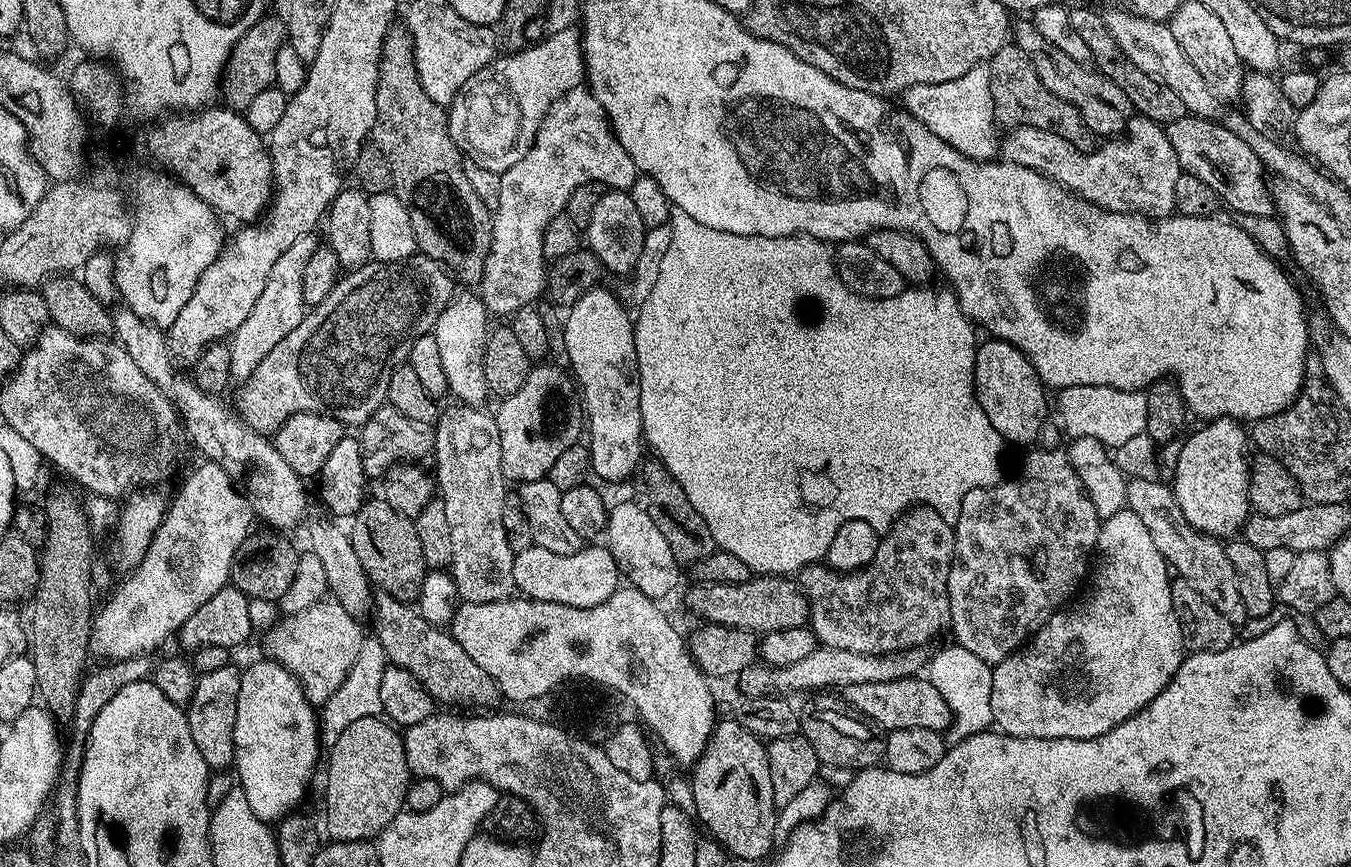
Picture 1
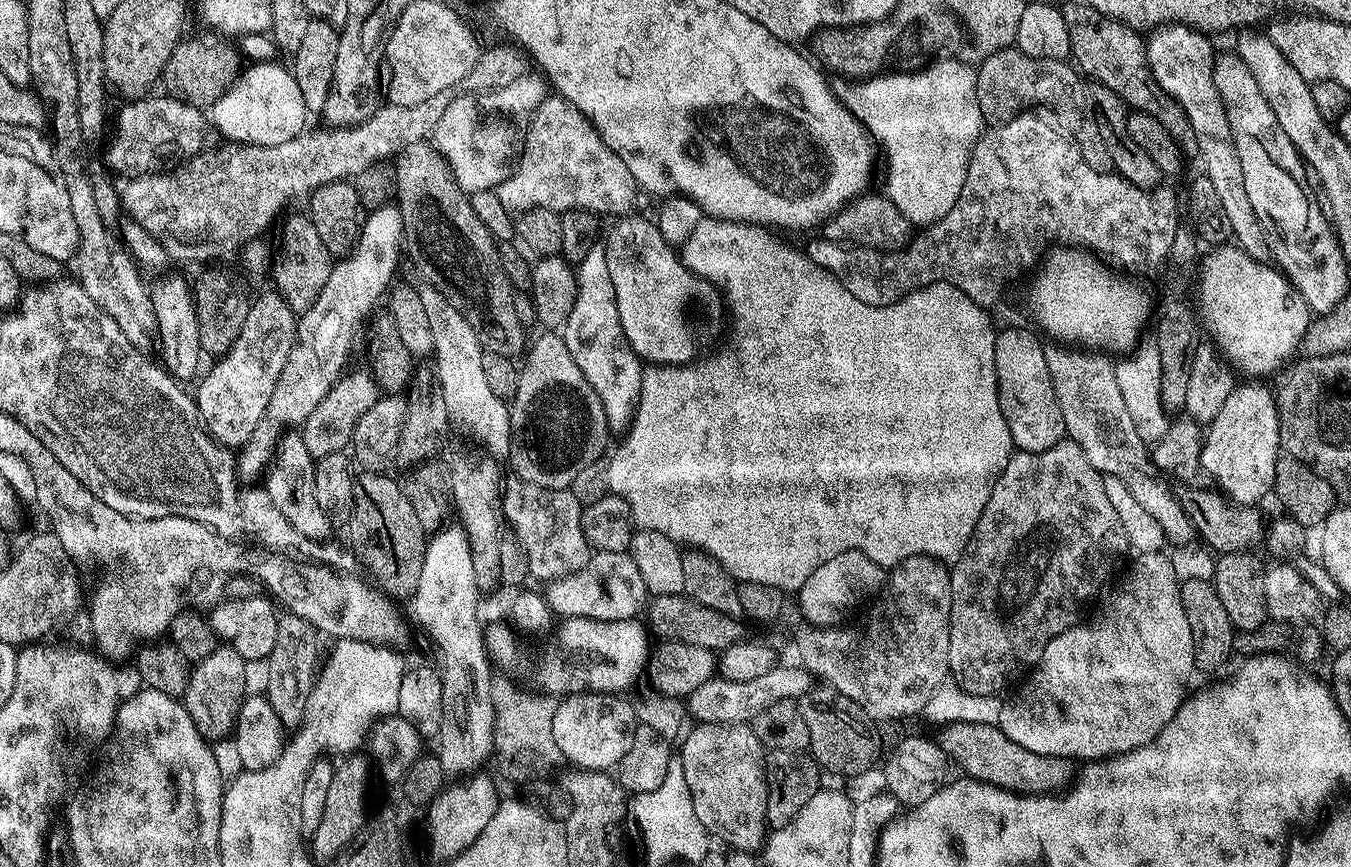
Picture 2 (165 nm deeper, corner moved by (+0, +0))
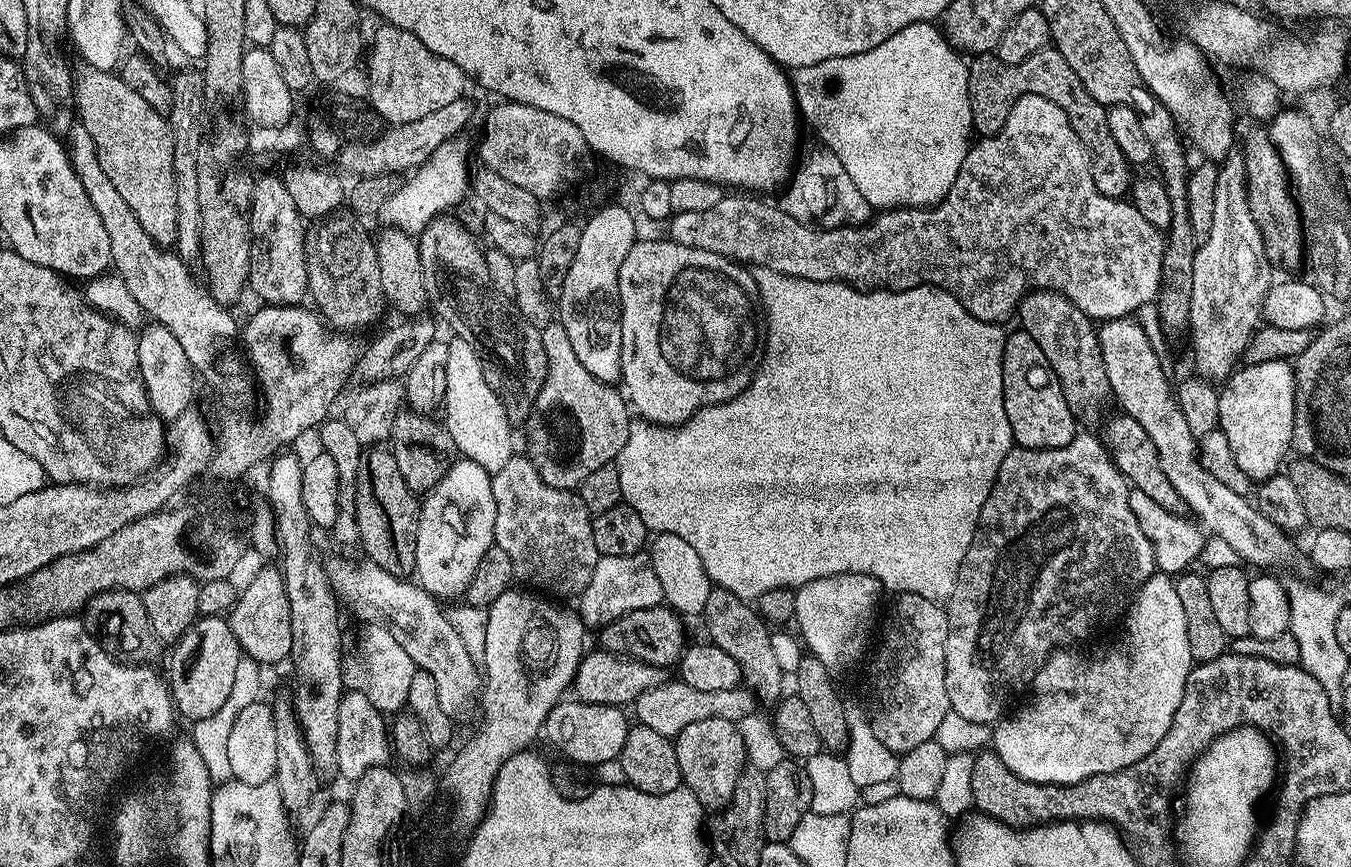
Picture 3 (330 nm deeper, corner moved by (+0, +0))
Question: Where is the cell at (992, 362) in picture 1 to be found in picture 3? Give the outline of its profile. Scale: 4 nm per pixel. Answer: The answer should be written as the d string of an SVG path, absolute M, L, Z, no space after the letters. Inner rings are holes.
M1023 330L1009 331L1004 341L1002 386L1006 418L1010 418L1012 439L1022 448L1061 448L1078 435L1077 417L1073 416L1062 394L1058 374L1046 362L1042 346Z

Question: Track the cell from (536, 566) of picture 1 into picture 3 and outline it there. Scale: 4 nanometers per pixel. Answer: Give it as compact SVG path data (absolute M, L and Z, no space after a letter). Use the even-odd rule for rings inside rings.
M638 551L633 556L600 556L586 590L578 597L578 603L580 619L589 629L599 630L634 610L661 607L664 595L651 559L643 551Z

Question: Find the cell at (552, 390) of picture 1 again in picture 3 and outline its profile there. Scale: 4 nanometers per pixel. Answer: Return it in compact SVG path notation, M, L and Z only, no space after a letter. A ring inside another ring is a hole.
M559 322L540 328L542 350L545 351L546 382L526 417L528 449L526 455L534 470L552 488L579 489L580 483L594 470L613 463L626 444L630 405L619 387L602 382L582 366L574 346Z

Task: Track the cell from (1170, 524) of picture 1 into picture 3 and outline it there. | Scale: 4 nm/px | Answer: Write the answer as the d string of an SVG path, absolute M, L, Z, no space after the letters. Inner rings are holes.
M1036 290L1024 297L1018 305L1019 327L1038 346L1042 346L1042 354L1046 354L1046 362L1058 374L1058 382L1062 386L1062 394L1066 394L1066 402L1073 416L1092 420L1100 412L1100 404L1104 404L1113 395L1112 386L1106 376L1106 366L1100 353L1098 328L1089 320L1078 306L1074 306L1059 292Z

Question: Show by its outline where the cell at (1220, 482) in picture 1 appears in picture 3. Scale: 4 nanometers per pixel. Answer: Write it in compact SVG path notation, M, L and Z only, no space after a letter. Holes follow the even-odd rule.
M1286 360L1245 363L1223 382L1219 393L1218 428L1226 434L1230 450L1234 450L1234 458L1242 470L1254 482L1263 482L1277 475L1285 463L1284 455L1292 448L1296 425L1296 374L1293 365Z

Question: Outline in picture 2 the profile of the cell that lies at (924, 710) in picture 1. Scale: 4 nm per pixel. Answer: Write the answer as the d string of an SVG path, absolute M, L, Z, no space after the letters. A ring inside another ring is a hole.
M953 722L943 725L939 731L934 736L936 743L948 755L949 761L964 771L961 773L965 777L982 780L999 788L1027 790L1032 794L1055 793L1073 779L1074 764L1067 756L1034 754L1034 750L1026 750L1026 746L1010 742L1010 738L1006 738L1006 734L1002 734L1000 727L995 724Z

